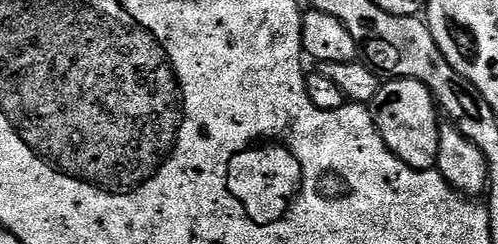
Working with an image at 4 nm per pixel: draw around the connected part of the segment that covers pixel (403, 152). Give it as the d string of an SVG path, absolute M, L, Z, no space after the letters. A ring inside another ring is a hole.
M389 78L382 83L371 105L373 121L387 146L407 166L433 168L439 154L439 108L429 87L418 80Z

